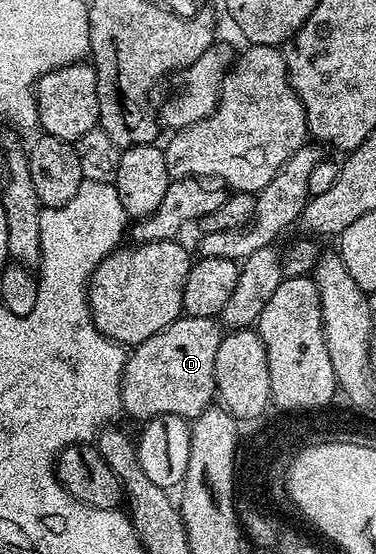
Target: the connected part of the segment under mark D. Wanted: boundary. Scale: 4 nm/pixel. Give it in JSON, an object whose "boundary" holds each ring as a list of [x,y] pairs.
{"boundary":[[[184,314],[158,334],[146,338],[146,342],[135,345],[125,359],[124,374],[120,377],[123,411],[137,416],[140,422],[162,414],[185,418],[202,415],[217,395],[214,360],[221,337],[221,325],[213,317]]]}

